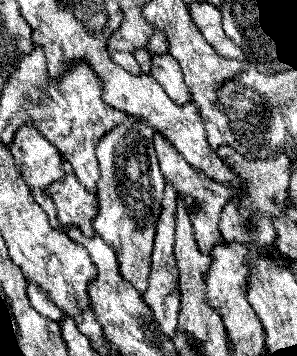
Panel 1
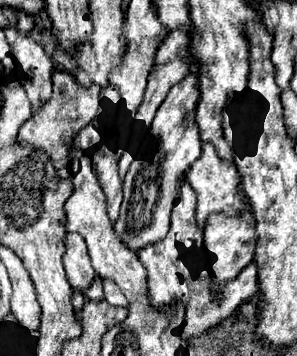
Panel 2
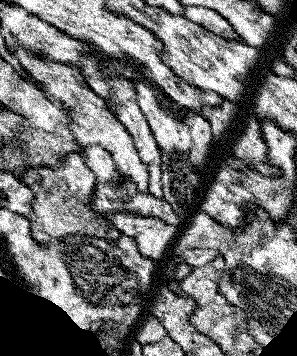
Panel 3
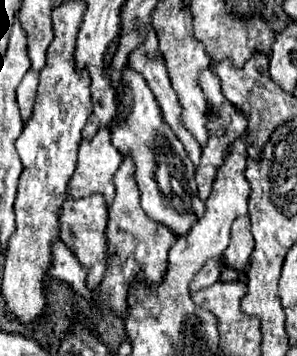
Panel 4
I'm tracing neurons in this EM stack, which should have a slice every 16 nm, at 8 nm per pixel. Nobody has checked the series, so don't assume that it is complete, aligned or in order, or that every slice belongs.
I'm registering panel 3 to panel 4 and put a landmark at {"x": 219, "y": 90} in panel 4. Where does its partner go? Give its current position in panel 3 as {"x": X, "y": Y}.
{"x": 96, "y": 171}

